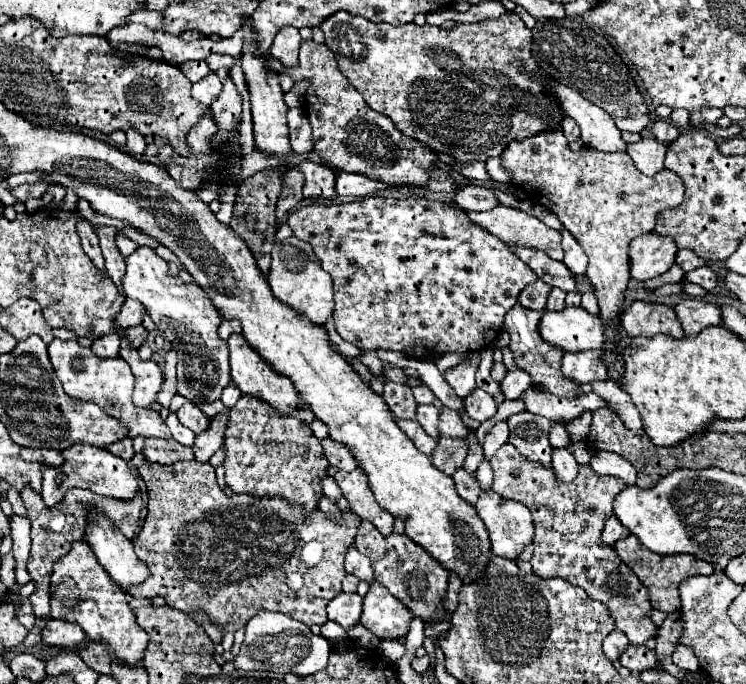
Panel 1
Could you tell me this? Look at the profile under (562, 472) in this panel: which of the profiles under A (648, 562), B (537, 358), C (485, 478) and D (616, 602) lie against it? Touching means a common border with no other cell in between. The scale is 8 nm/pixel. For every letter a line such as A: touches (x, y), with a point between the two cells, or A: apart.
A: apart
B: apart
C: apart
D: touches (560, 480)

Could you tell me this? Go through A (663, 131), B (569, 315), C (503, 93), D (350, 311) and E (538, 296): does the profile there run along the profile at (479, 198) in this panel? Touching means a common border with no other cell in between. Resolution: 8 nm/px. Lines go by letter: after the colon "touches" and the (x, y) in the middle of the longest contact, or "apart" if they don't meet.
A: apart
B: apart
C: apart
D: touches (459, 207)
E: apart

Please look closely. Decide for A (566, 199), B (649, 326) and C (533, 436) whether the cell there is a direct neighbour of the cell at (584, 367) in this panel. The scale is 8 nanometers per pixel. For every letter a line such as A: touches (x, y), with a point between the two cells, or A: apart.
A: touches (606, 371)
B: apart
C: apart

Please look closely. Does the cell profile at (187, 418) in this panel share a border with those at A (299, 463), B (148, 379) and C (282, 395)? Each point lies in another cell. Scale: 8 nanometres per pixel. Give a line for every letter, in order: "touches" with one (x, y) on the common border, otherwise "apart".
A: apart
B: apart
C: apart

